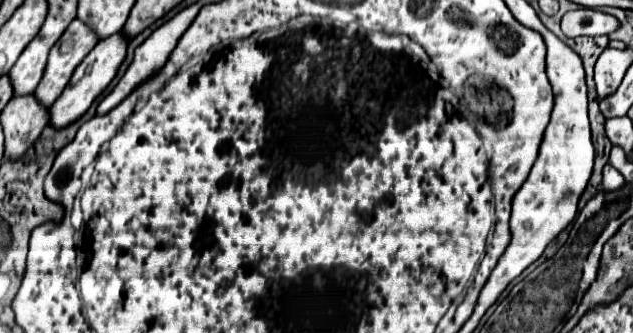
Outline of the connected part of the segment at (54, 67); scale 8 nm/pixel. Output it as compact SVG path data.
M73 19L59 41L53 45L41 83L35 89L35 99L43 107L51 107L69 83L75 67L97 45L97 35L79 19Z

